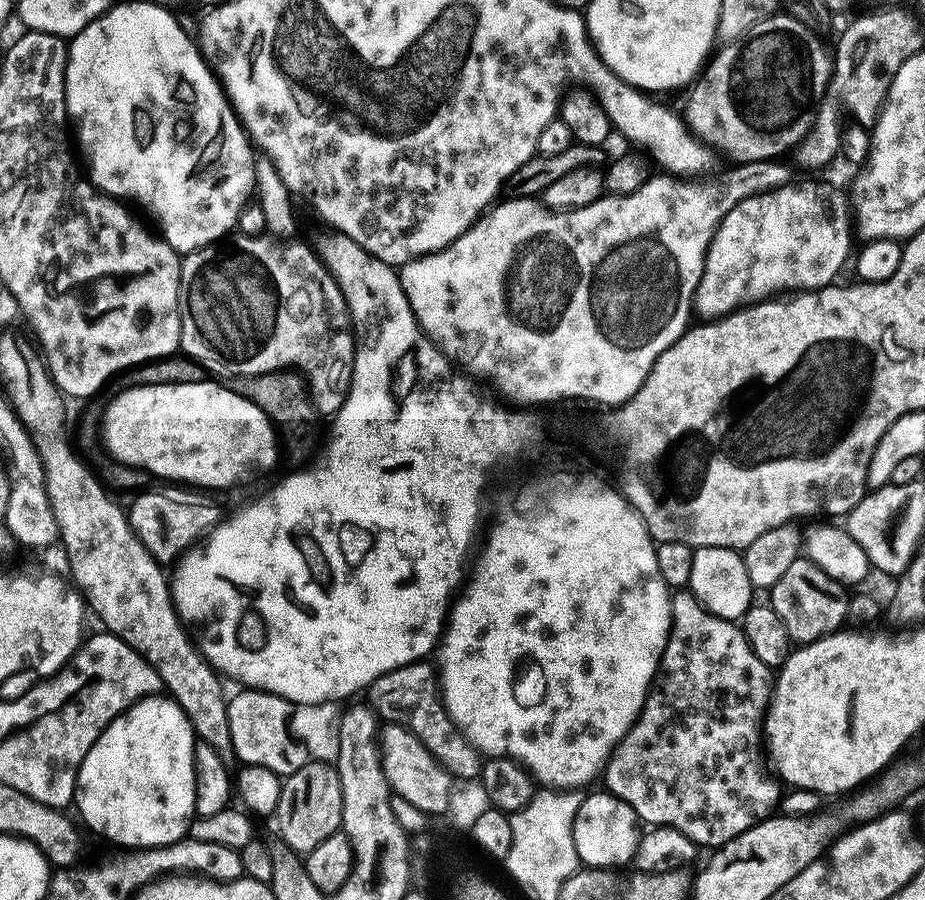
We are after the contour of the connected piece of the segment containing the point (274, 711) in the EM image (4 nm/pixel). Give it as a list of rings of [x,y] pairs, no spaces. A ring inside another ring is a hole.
[[[240,690],[236,697],[228,700],[228,717],[230,718],[230,738],[232,748],[236,751],[236,760],[241,765],[265,768],[281,778],[288,777],[310,760],[307,750],[293,736],[289,728],[290,704],[273,692],[259,690]]]

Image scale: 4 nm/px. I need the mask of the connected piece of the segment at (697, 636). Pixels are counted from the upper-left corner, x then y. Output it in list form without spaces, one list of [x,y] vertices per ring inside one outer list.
[[[680,590],[671,597],[672,602],[672,628],[668,632],[668,641],[664,647],[662,657],[662,667],[657,671],[656,678],[652,682],[652,687],[648,689],[648,697],[644,700],[644,705],[640,707],[640,712],[636,715],[628,733],[616,743],[607,763],[602,769],[602,780],[610,780],[607,791],[612,795],[622,794],[622,802],[626,802],[636,812],[641,821],[644,820],[648,826],[659,826],[661,828],[673,828],[686,838],[690,838],[698,846],[704,844],[708,850],[715,850],[721,844],[732,844],[743,832],[749,831],[752,825],[761,818],[767,817],[773,811],[780,792],[772,784],[767,784],[760,777],[760,772],[756,769],[756,752],[752,749],[751,736],[761,729],[762,715],[767,707],[767,701],[772,693],[774,683],[773,673],[767,664],[754,654],[748,640],[745,639],[741,625],[731,620],[723,620],[721,616],[715,616],[712,612],[705,610],[698,603],[691,591]]]

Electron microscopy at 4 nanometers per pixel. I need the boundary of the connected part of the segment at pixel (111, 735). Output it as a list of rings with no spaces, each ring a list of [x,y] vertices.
[[[164,696],[148,697],[145,700],[138,701],[137,704],[132,705],[130,708],[125,708],[122,715],[114,718],[114,722],[110,722],[106,726],[106,730],[100,735],[98,742],[94,742],[94,746],[90,746],[90,750],[78,770],[74,808],[80,811],[81,817],[79,816],[79,819],[81,821],[84,819],[98,835],[105,836],[106,839],[113,840],[116,844],[125,844],[125,849],[128,850],[160,848],[164,844],[174,844],[177,840],[185,839],[189,835],[190,825],[196,810],[196,775],[192,763],[194,762],[194,750],[197,743],[192,724],[186,718],[184,711],[171,698]]]

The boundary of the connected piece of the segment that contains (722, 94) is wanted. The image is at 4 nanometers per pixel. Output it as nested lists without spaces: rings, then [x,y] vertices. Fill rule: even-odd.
[[[720,48],[711,57],[710,63],[701,71],[690,91],[692,93],[688,96],[688,105],[682,111],[682,116],[696,139],[704,141],[713,149],[718,148],[737,156],[735,159],[740,162],[770,160],[785,155],[780,148],[780,136],[756,136],[756,132],[752,132],[748,124],[740,124],[740,116],[732,112],[732,104],[728,104],[728,52],[724,49]]]

